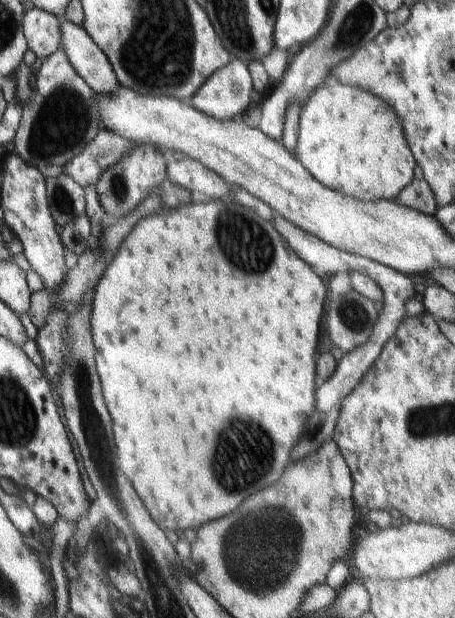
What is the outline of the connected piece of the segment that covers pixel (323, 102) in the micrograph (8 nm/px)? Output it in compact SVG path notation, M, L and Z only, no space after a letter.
M329 76L300 109L299 121L296 158L325 187L361 201L394 200L401 189L413 181L417 163L407 145L403 125L399 123L395 111L373 93L361 87L343 85L335 77Z

